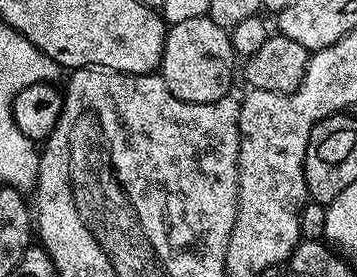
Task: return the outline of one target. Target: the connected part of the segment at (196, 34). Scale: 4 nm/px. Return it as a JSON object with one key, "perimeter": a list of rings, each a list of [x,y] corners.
{"perimeter":[[[211,17],[189,19],[185,23],[170,26],[163,48],[161,76],[165,87],[177,95],[177,99],[189,103],[213,103],[228,96],[231,76],[237,73],[235,49],[231,46],[231,34],[217,27]]]}

